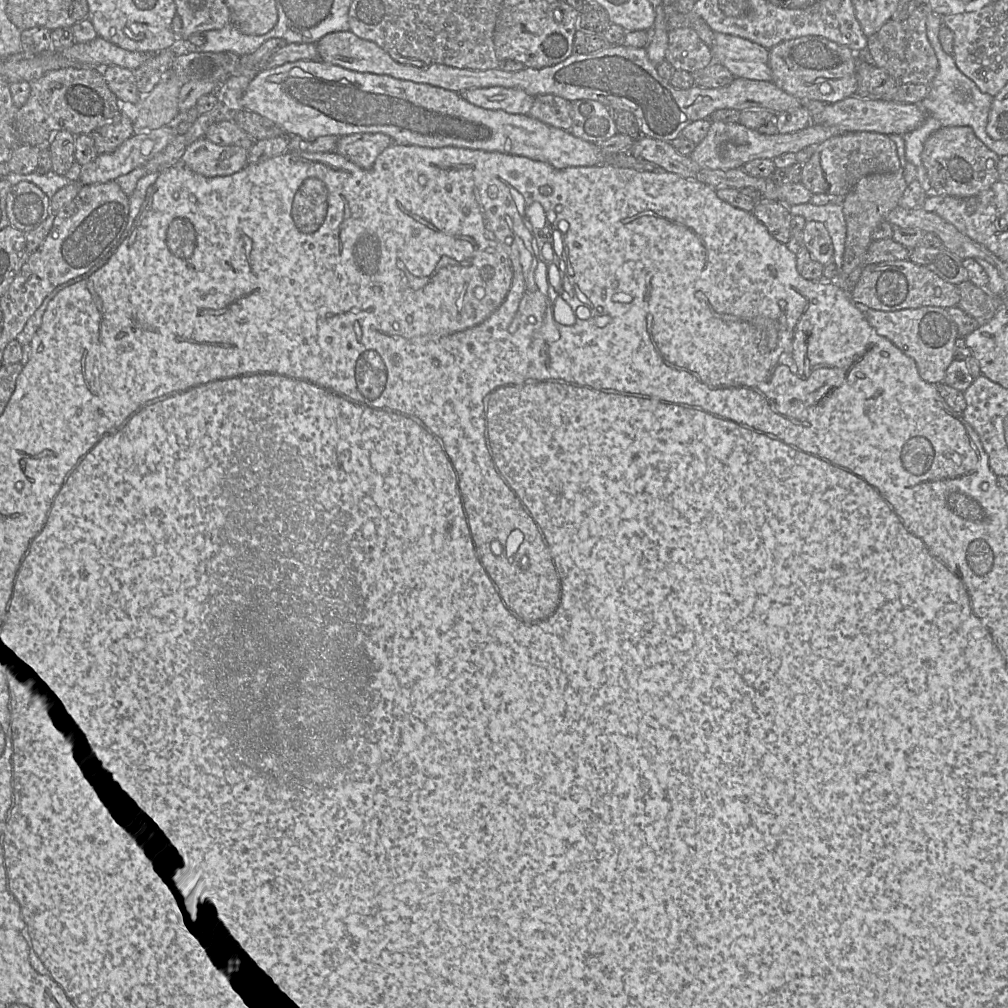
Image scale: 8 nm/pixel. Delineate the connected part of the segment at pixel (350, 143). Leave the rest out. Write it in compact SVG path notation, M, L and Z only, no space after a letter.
M357 133L340 137L334 152L369 170L379 154L392 144L392 139L382 133Z

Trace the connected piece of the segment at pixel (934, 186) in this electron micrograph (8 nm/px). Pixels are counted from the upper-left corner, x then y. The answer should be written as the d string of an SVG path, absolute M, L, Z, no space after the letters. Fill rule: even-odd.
M948 126L932 133L924 144L922 163L931 184L931 194L968 198L998 181L999 156L988 149L968 126Z

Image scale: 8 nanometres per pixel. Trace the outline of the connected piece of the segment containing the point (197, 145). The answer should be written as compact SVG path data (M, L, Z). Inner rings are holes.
M203 137L188 146L180 163L205 177L228 176L247 165L249 150L220 146Z

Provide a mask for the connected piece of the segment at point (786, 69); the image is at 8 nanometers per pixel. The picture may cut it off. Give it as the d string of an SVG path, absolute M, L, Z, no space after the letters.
M803 36L784 41L769 50L772 81L786 93L809 101L835 103L855 95L858 56L846 46L821 36Z

